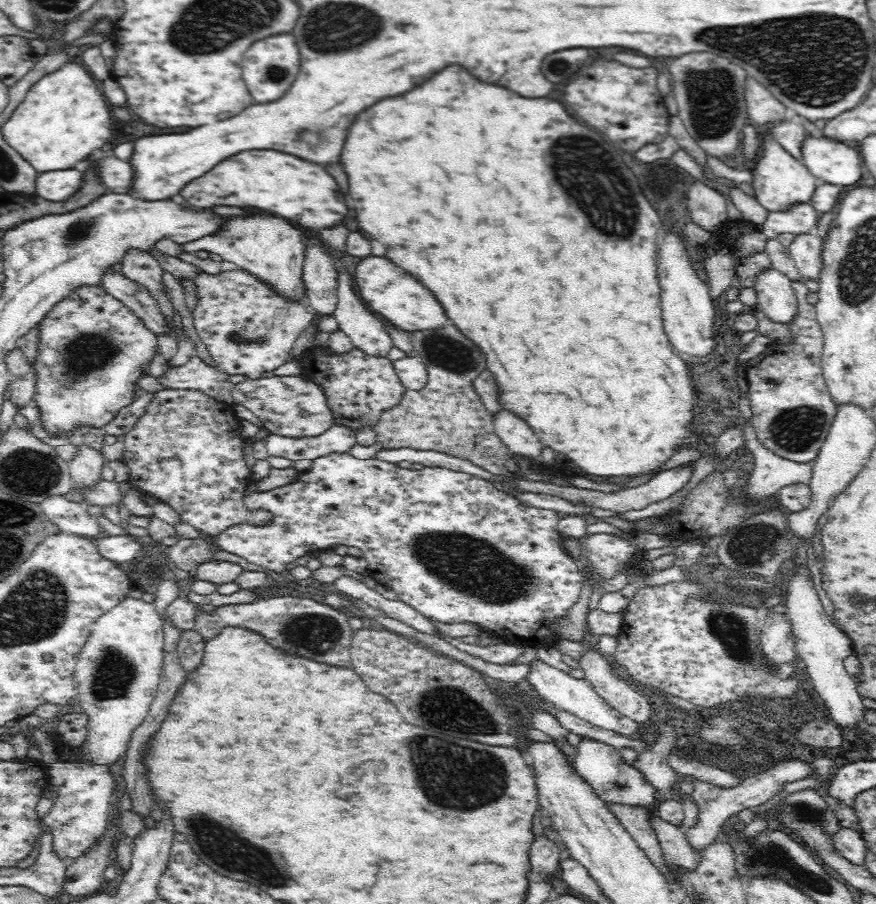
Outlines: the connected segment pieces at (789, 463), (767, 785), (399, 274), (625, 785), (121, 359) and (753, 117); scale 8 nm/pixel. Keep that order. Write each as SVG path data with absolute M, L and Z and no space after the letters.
M747 424L747 429L745 430L745 436L747 436L747 446L749 447L750 455L753 457L751 463L752 467L752 476L748 480L746 486L746 495L750 497L751 500L768 500L772 498L773 495L781 493L782 489L785 486L794 484L794 483L806 483L812 479L813 468L810 463L800 464L799 462L794 462L793 460L781 457L776 453L773 453L772 450L764 447L764 444L760 442L760 439L756 436L755 429Z
M784 760L784 762L778 762L776 766L772 766L761 773L742 778L738 788L720 788L719 786L714 788L712 784L706 784L704 781L694 782L695 789L691 795L700 809L699 820L701 822L699 827L695 829L687 830L682 827L685 840L687 840L689 846L692 846L693 850L702 851L715 841L719 829L728 818L774 800L788 784L794 784L794 782L800 782L800 780L806 780L806 778L812 778L813 776L814 769L808 762L804 760Z
M366 257L356 270L356 284L360 286L360 294L365 306L370 306L384 318L388 318L394 326L410 332L439 330L448 327L448 316L444 316L444 308L436 304L436 296L428 292L414 276L408 276L402 268L396 268L388 258Z
M582 736L582 740L580 740L575 750L577 753L573 764L577 774L581 776L581 780L591 790L600 795L602 803L604 803L604 800L608 800L608 802L624 802L624 804L634 804L634 806L642 806L648 810L657 804L658 789L650 784L644 772L624 761L620 753L621 748L615 748L600 740Z
M82 285L74 289L76 291L76 296L72 296L74 300L68 300L68 298L62 297L56 305L50 309L50 314L45 314L42 319L42 344L40 344L40 360L36 364L38 368L38 394L36 395L36 402L38 406L44 410L44 426L48 428L48 432L72 432L80 426L94 426L103 427L108 424L117 414L122 407L127 407L130 403L134 402L132 396L136 392L134 388L134 382L138 378L142 378L142 371L146 370L148 362L152 360L152 356L156 354L159 350L158 348L158 337L156 334L152 334L151 330L144 325L144 322L140 320L138 314L129 309L121 300L113 298L112 300L100 300L100 296L106 296L107 293L104 292L102 287L96 287L95 285Z
M748 76L743 85L751 124L778 123L790 114L788 108L758 80Z

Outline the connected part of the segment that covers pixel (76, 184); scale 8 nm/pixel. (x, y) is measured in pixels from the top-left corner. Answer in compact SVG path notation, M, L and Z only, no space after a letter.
M53 169L35 177L37 195L53 202L67 202L80 193L84 169Z

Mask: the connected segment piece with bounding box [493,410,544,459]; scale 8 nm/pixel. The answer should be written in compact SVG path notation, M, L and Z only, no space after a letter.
M504 410L498 411L493 415L493 427L508 450L516 455L536 459L542 454L544 445L533 434L532 428L528 428L528 424L520 420L520 416Z

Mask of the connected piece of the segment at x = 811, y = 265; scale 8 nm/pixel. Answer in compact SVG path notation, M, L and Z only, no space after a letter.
M798 234L789 246L791 258L800 269L800 276L819 278L822 270L823 239L820 235Z

